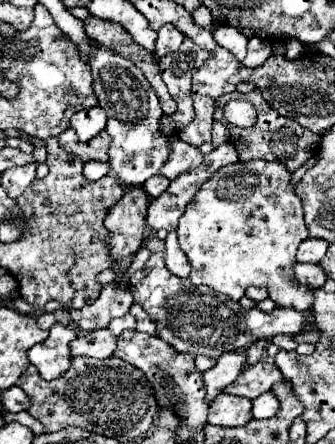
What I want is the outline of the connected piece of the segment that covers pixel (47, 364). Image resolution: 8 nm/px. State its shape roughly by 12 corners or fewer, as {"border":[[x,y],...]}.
{"border":[[55,324],[49,338],[27,352],[43,380],[69,368],[69,342],[77,332]]}

